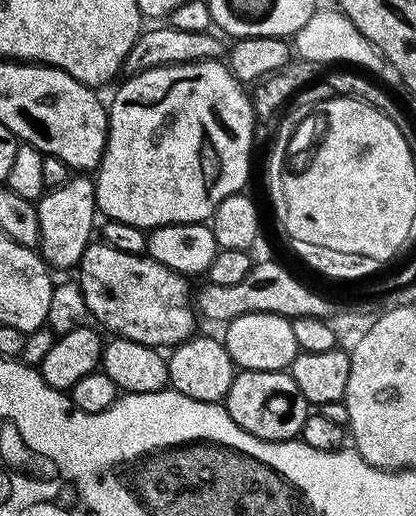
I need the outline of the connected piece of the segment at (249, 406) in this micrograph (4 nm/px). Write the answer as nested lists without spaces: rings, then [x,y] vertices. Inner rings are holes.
[[[240,371],[229,386],[225,407],[233,422],[262,440],[293,440],[302,433],[309,415],[307,399],[297,390],[290,371]]]

